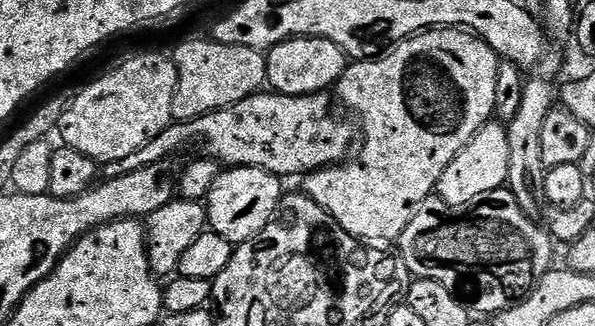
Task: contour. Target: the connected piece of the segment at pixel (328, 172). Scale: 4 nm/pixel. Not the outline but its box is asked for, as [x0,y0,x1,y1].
[303,28,499,243]

